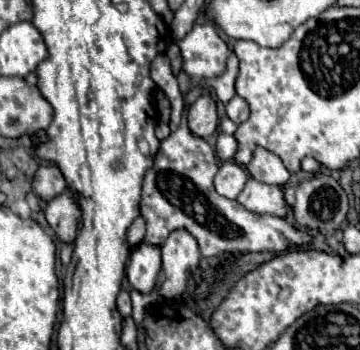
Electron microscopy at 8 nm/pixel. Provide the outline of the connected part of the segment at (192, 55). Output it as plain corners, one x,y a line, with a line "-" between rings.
196,25
180,41
176,41
176,45
182,53
182,71
188,73
188,77
214,79
226,71
230,49
220,39
214,25

